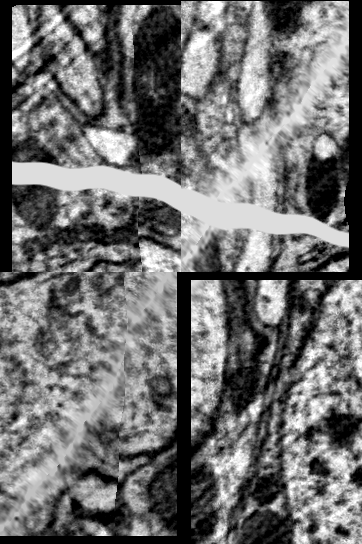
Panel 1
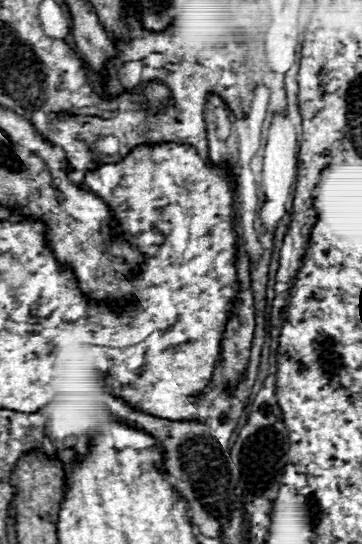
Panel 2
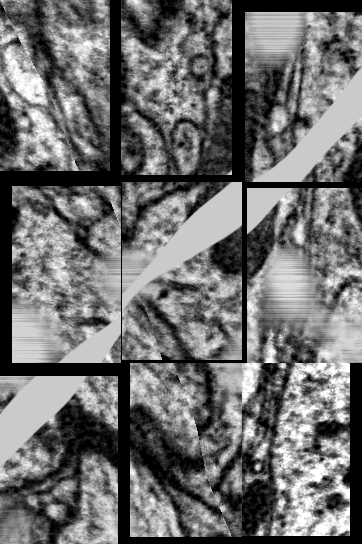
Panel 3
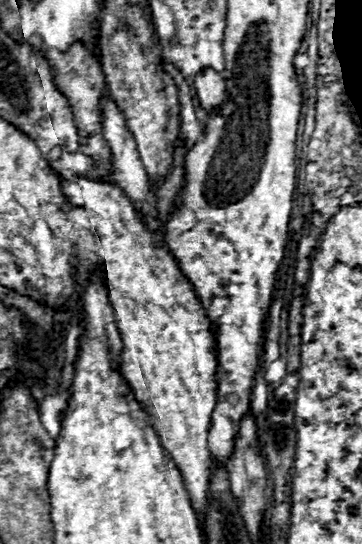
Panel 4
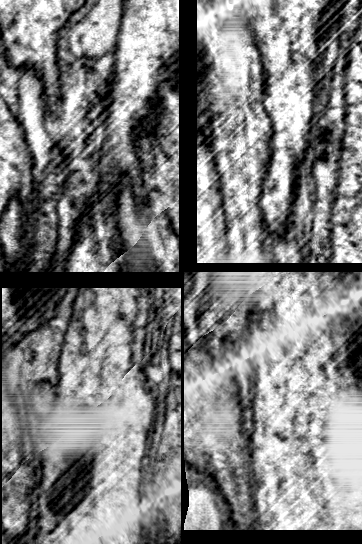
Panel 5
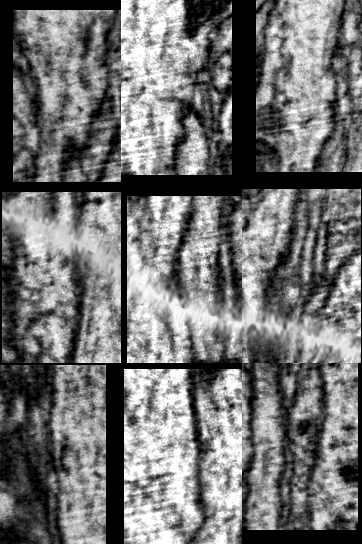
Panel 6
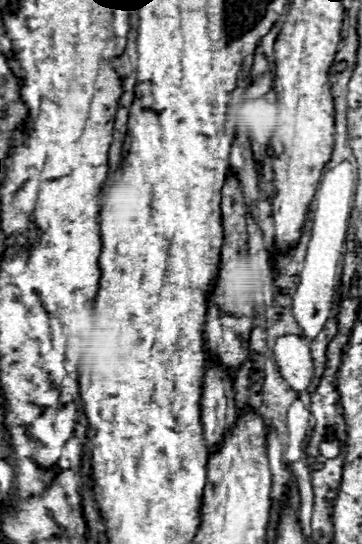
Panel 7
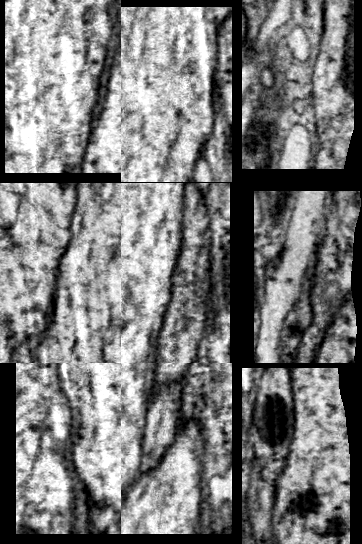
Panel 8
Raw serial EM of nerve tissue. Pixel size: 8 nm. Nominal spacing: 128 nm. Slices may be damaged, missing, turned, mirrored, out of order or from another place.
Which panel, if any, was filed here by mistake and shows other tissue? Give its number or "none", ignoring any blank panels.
none

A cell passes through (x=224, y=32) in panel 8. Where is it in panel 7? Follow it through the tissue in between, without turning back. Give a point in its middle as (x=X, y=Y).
(x=263, y=74)

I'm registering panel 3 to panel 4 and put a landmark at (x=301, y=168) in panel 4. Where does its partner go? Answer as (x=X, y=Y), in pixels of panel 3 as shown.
(x=308, y=237)

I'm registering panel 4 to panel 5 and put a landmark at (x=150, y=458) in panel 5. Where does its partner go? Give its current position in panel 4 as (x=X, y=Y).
(x=306, y=138)

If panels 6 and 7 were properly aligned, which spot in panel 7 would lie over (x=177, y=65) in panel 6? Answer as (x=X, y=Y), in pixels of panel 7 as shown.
(x=205, y=97)

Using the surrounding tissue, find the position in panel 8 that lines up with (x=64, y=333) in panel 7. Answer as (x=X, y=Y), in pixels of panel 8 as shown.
(x=25, y=299)

